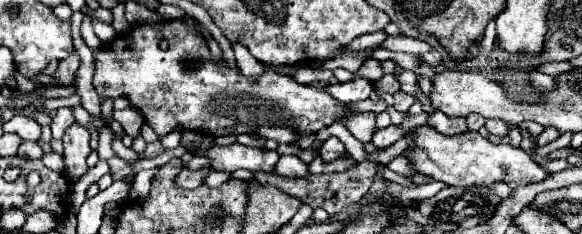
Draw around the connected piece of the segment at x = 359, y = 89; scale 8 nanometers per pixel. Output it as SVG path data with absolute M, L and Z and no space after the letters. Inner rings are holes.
M355 79L347 83L329 85L325 87L325 91L329 91L329 95L333 95L335 99L341 99L341 103L357 103L357 101L369 99L373 85L367 79Z

